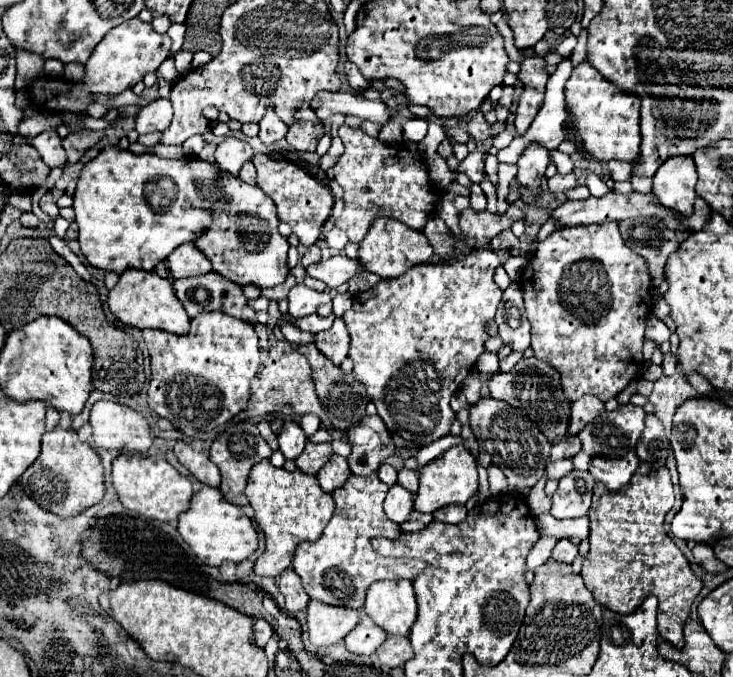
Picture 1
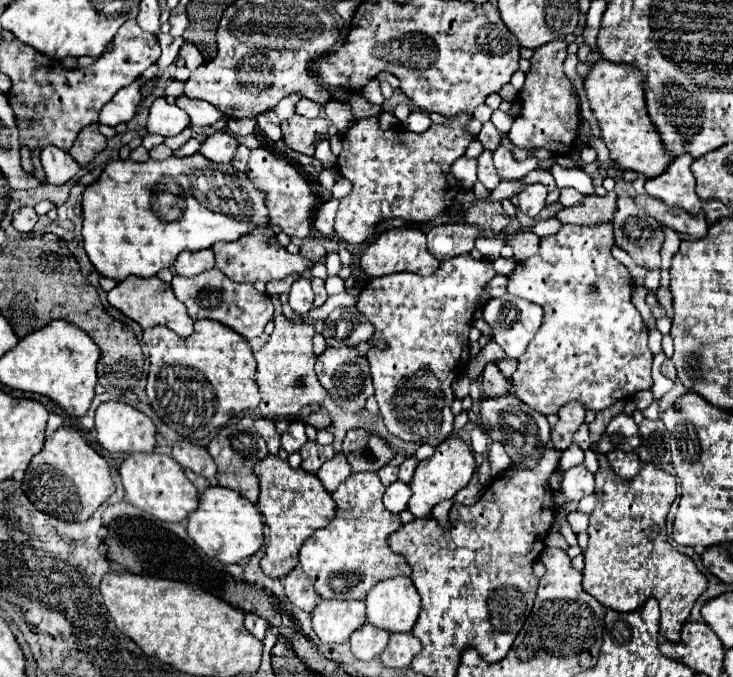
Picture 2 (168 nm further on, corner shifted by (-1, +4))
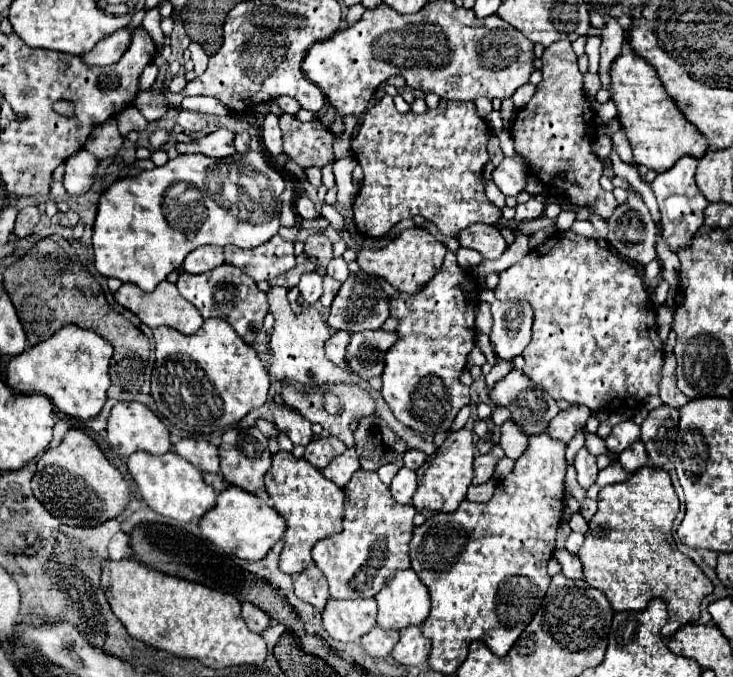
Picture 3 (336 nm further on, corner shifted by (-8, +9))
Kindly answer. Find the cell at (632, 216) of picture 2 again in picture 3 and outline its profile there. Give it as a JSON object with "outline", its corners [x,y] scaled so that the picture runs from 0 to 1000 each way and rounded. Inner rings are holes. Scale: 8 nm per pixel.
{"outline":[[[858,285],[858,297],[844,303],[831,323],[828,359],[853,383],[883,391],[896,380],[894,374],[896,332],[877,294]]]}

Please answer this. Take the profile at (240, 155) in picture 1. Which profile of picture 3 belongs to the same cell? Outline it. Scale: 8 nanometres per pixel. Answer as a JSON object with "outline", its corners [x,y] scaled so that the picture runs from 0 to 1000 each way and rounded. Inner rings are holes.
{"outline":[[[296,191],[280,202],[271,202],[261,211],[241,211],[239,217],[247,226],[274,226],[282,232],[293,232],[293,235],[304,235],[310,229],[321,226],[321,214],[318,214],[318,194],[312,191]]]}

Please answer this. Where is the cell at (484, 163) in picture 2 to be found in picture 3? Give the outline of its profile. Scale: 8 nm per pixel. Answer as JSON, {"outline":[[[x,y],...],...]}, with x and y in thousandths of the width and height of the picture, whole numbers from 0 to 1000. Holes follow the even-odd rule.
{"outline":[[[689,232],[683,244],[673,253],[675,273],[683,279],[686,288],[697,288],[697,291],[705,291],[711,282],[716,282],[719,261],[722,261],[719,247],[697,232]]]}

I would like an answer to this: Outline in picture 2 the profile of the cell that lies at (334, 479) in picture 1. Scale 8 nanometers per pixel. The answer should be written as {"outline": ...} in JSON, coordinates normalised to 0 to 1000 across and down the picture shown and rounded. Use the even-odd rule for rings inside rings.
{"outline":[[[458,671],[453,679],[442,682],[437,688],[437,694],[431,697],[431,703],[437,706],[437,712],[442,715],[442,721],[453,730],[475,703],[480,700],[475,679],[469,677],[469,671]]]}

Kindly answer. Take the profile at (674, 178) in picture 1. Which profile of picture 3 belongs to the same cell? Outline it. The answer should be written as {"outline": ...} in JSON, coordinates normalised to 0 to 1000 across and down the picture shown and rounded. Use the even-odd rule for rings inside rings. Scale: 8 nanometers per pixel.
{"outline":[[[929,232],[913,253],[899,256],[888,270],[888,279],[899,300],[905,356],[913,362],[918,374],[924,374],[924,368],[935,368],[937,362],[943,362],[943,353],[948,350],[951,338],[959,332],[959,312],[967,303],[967,297],[956,288],[948,270],[951,241],[954,238],[948,232]]]}

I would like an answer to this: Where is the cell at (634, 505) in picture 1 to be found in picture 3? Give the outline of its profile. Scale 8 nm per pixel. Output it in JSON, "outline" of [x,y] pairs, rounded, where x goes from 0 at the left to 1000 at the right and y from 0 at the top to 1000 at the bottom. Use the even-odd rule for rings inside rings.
{"outline":[[[877,690],[861,702],[853,713],[825,716],[814,734],[814,758],[804,770],[804,784],[798,787],[798,802],[793,805],[787,823],[795,832],[795,855],[828,879],[836,903],[874,903],[883,897],[885,885],[905,882],[913,905],[910,923],[902,929],[905,941],[918,938],[932,923],[954,914],[954,894],[962,879],[973,873],[970,858],[956,846],[956,840],[932,817],[924,814],[924,805],[915,793],[918,767],[926,758],[926,737],[915,716],[915,705],[905,693]],[[850,835],[855,840],[866,840],[866,846],[850,846]]]}

